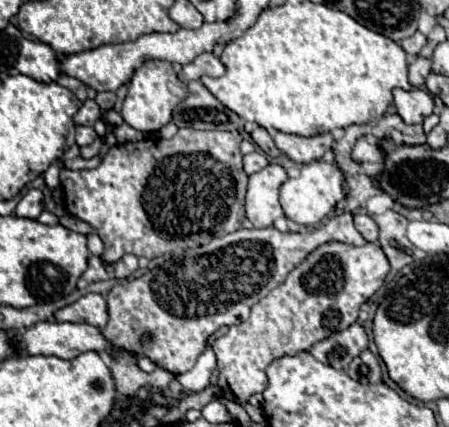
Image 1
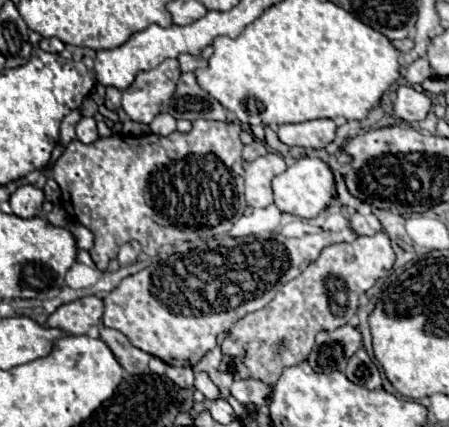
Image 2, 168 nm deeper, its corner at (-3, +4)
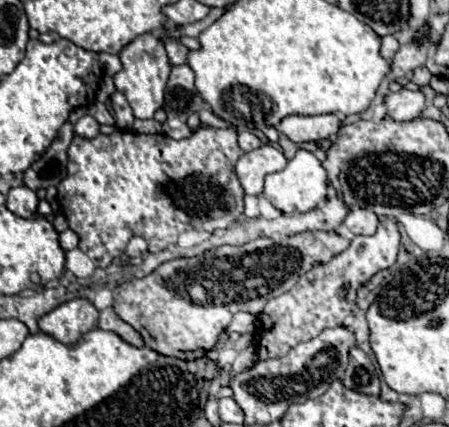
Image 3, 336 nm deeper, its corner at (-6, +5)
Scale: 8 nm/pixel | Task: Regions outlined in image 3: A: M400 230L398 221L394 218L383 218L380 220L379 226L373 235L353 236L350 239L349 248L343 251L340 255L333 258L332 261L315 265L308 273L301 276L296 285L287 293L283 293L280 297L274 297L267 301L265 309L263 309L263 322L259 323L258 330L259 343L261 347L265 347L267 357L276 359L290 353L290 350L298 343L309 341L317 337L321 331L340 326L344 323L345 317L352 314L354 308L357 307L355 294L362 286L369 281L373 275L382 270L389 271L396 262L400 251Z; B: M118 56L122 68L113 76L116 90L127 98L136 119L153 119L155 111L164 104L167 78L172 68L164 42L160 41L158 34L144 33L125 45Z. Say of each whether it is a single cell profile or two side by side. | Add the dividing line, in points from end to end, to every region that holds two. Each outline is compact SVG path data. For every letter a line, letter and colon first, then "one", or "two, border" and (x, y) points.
A: one
B: one

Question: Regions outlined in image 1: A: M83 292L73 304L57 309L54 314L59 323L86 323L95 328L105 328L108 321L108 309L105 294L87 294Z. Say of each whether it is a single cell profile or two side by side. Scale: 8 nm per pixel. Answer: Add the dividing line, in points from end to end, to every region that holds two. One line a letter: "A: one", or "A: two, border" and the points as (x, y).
A: one

